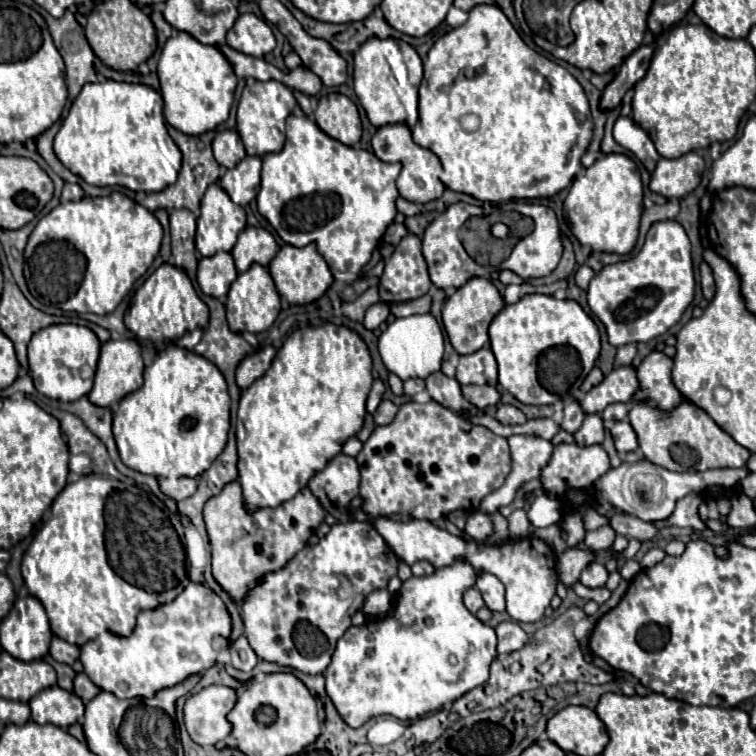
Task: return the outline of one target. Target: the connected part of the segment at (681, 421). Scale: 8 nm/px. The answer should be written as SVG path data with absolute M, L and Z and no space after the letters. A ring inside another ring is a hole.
M650 399L636 401L636 403L632 403L632 409L628 413L628 421L638 435L640 449L642 449L644 457L660 467L670 469L670 471L688 471L688 469L706 471L706 469L718 469L718 467L744 467L748 457L750 457L748 449L744 449L728 433L724 433L710 419L710 415L706 411L702 411L700 407L696 407L694 403L690 403L686 399L670 411L662 411ZM680 443L694 451L694 459L690 459L688 465L676 463L672 453L670 453L670 447L680 445Z

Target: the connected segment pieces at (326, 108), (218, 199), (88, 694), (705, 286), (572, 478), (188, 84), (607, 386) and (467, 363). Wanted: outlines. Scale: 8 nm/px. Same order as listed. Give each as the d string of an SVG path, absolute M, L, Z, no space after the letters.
M340 93L322 95L314 111L316 125L344 145L356 145L362 137L362 123L356 105Z
M220 185L208 187L198 217L196 249L208 257L218 251L230 251L236 243L238 233L246 227L244 209L232 199Z
M78 673L76 679L74 679L74 693L76 693L84 703L88 703L90 699L94 699L94 697L100 693L100 687L96 687L84 673Z
M702 261L700 263L700 275L702 275L702 293L704 293L704 297L710 301L712 297L714 297L714 291L716 291L716 287L714 287L714 275L712 275L712 269L708 267L708 263L706 261Z
M560 443L540 479L550 497L560 497L568 487L592 489L590 485L610 469L604 447L578 447Z
M180 31L168 39L162 49L158 61L158 77L160 93L164 99L164 117L174 129L186 135L200 135L216 129L228 119L238 79L230 61L218 47L202 45L200 41L192 39L192 35Z
M632 365L616 367L604 377L604 381L600 385L592 387L580 399L580 405L582 405L584 413L602 413L610 403L634 401L638 387L640 387L640 381L638 381L636 369Z
M488 347L476 353L462 355L456 367L456 379L460 385L498 385L498 367L494 353Z

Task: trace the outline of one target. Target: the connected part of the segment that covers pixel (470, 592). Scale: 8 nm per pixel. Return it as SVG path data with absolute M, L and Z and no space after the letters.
M470 587L464 591L464 605L470 613L476 613L480 607L484 607L482 595L480 595L480 591L476 591L476 587Z

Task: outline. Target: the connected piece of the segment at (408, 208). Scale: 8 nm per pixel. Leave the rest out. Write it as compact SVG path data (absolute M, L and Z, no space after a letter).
M398 197L398 201L396 201L396 209L398 209L402 215L406 215L406 217L412 217L412 215L420 213L418 205L414 205L414 203L410 203L410 201L402 199L402 197Z

